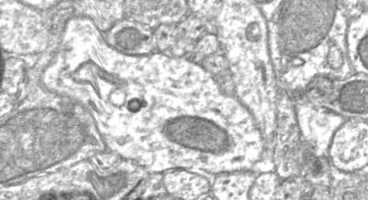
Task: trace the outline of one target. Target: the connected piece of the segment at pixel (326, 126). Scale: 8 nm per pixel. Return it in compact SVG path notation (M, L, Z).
M296 100L294 105L302 141L313 148L317 156L328 156L328 150L334 133L345 122L345 118L307 100Z

